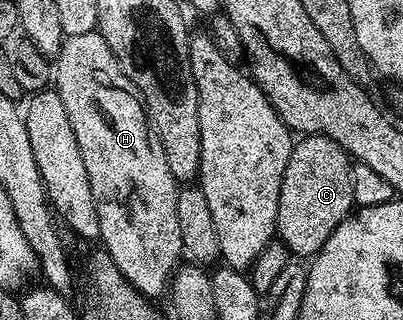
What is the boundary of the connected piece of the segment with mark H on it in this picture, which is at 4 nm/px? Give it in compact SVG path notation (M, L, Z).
M96 29L88 33L76 33L68 35L62 42L62 48L56 60L56 66L52 71L52 83L58 92L60 101L64 101L64 109L68 113L68 121L72 121L72 133L76 133L76 145L80 145L80 157L84 157L84 169L88 169L88 185L92 185L92 197L96 201L96 213L100 217L100 243L101 246L116 261L116 269L124 273L124 277L137 289L141 295L155 297L165 296L174 278L174 272L180 266L178 258L183 257L181 233L176 215L179 180L168 169L168 161L164 157L164 149L158 140L158 134L151 128L150 121L146 117L146 107L142 104L142 95L134 87L132 80L124 73L124 69L116 61L112 49L108 49L108 41Z

